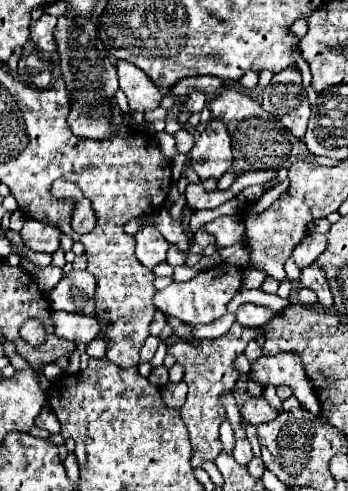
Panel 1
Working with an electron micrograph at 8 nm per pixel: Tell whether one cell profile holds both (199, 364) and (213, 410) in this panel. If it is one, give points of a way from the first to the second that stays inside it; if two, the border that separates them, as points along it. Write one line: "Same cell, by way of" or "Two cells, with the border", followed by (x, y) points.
Same cell, by way of (201, 392)

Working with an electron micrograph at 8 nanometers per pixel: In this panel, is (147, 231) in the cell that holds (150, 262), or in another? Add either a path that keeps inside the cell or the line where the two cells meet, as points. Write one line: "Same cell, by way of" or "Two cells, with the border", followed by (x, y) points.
Same cell, by way of (141, 247)

